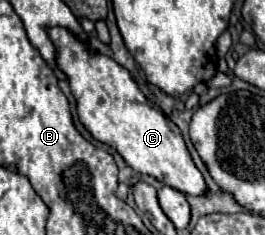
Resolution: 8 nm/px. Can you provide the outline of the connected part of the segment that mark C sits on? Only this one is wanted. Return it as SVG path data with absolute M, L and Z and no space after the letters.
M62 27L50 29L50 39L58 51L58 67L68 75L72 93L76 97L78 117L96 141L116 149L136 173L150 175L162 185L186 195L210 195L202 173L186 149L178 125L174 125L158 107L150 105L124 67L120 67L114 59L84 47L70 31Z

